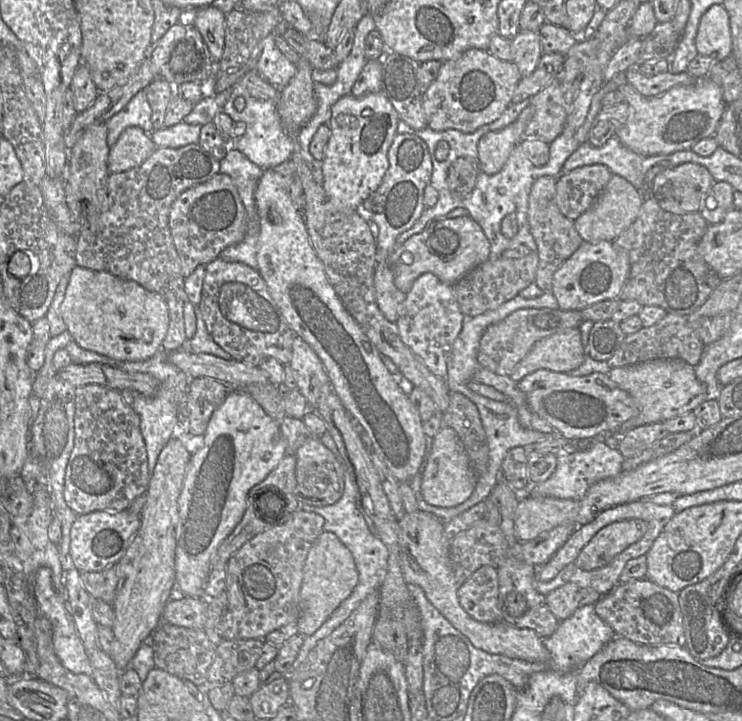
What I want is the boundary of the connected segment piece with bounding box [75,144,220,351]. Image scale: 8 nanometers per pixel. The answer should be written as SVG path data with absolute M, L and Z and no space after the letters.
M199 144L180 148L156 147L139 167L110 174L108 196L96 221L84 220L76 237L76 266L108 272L132 280L161 294L170 311L170 324L162 349L172 351L186 342L184 306L188 301L181 262L169 226L173 202L191 187L205 183L220 172L220 161Z

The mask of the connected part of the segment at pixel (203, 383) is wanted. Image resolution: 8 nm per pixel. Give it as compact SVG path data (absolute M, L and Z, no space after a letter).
M213 378L191 379L188 394L189 430L192 435L204 435L214 411L230 392L229 387Z

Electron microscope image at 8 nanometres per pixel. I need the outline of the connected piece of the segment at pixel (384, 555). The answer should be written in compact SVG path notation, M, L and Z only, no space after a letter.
M327 431L318 439L344 466L344 492L339 501L333 505L317 507L304 504L300 505L300 509L320 515L324 519L323 530L334 533L342 544L351 552L358 572L358 583L352 593L335 609L316 632L312 635L303 637L302 646L293 662L292 669L297 669L316 644L342 624L369 594L377 590L379 591L387 573L388 549L380 539L370 532L363 515L357 507L357 487L355 481L349 473L332 436Z

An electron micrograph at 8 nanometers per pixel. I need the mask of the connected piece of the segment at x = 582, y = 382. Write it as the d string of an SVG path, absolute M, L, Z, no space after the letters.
M540 369L523 377L517 385L525 394L531 412L546 420L556 433L568 440L600 439L601 435L615 434L624 422L639 413L635 399L613 382L609 373L571 376Z

